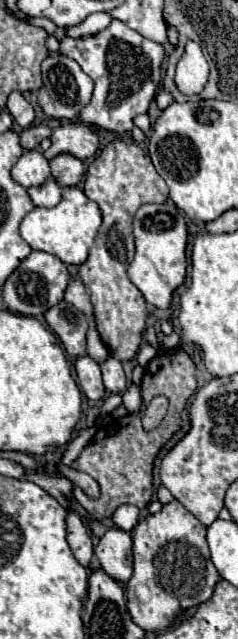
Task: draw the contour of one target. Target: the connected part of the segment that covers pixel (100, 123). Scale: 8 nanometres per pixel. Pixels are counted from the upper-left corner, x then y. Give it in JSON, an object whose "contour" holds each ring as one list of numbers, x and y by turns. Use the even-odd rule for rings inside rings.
{"contour":[[113,19,105,31,93,37,63,37,59,53,75,59,81,69,95,81,91,103,81,111,81,121,119,135,129,133,133,129,133,119,141,113,147,113,149,103,161,85,165,57,163,45,145,39,119,19]]}

